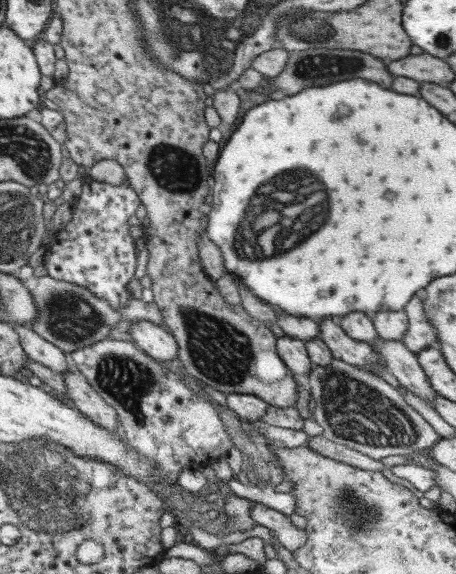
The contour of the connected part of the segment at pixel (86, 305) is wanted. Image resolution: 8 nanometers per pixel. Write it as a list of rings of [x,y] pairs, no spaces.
[[[49,274],[32,280],[29,288],[36,300],[36,306],[39,307],[39,317],[31,328],[65,352],[71,353],[107,339],[121,321],[151,321],[169,331],[165,324],[165,315],[154,300],[145,303],[140,298],[133,298],[124,308],[117,309],[109,300],[95,295],[88,287],[58,280]]]

